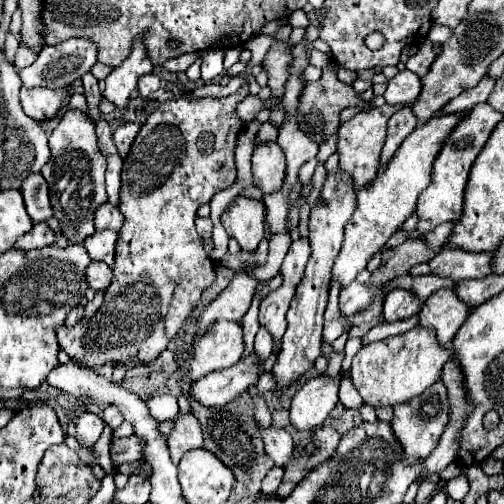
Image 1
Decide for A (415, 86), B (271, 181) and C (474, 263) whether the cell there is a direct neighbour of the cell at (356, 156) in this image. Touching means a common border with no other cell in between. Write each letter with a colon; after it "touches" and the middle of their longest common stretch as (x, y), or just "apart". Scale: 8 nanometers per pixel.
A: touches (392, 105)
B: apart
C: apart

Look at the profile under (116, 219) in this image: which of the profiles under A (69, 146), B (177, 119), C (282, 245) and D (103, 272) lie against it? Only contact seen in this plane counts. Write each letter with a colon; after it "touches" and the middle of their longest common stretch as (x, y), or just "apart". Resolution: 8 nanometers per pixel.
A: touches (94, 214)
B: touches (123, 216)
C: apart
D: apart

